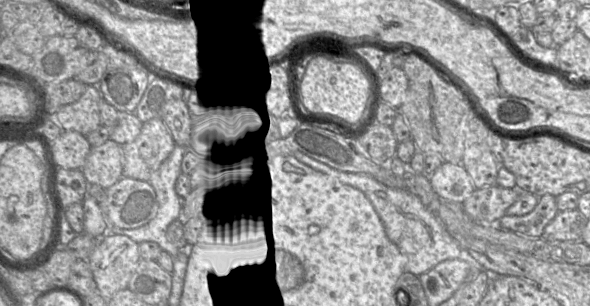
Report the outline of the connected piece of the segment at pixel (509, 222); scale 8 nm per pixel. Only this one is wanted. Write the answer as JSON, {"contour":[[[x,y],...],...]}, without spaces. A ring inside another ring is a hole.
{"contour":[[[545,194],[539,197],[536,207],[522,216],[504,215],[498,220],[498,226],[529,237],[542,237],[547,224],[559,212],[555,196]]]}

